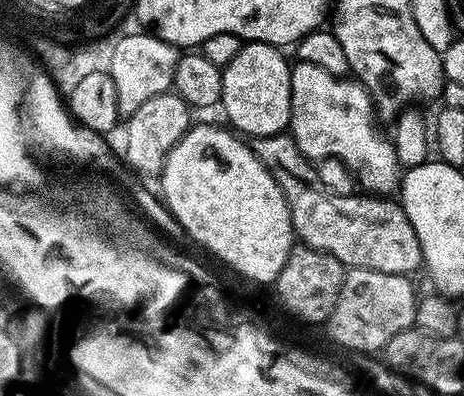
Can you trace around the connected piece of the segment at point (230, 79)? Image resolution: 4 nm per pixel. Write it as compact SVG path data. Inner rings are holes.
M247 42L240 47L237 58L223 68L221 78L221 109L227 115L226 123L236 133L247 138L272 136L278 132L287 132L291 123L291 70L292 65L282 56L274 44L256 44Z

